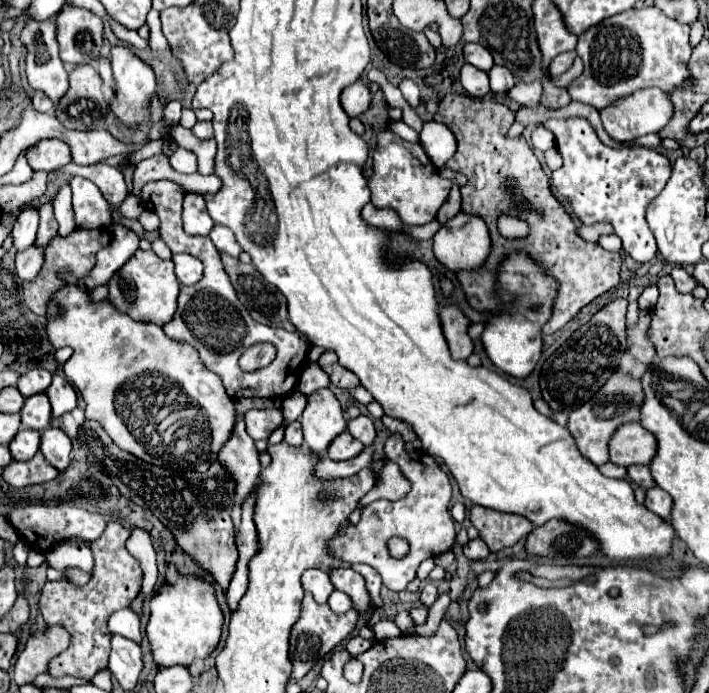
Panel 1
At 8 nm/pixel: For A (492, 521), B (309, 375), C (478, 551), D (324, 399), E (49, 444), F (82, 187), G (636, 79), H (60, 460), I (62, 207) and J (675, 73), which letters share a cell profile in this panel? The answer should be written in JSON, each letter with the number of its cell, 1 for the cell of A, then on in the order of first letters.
{"A":1,"B":2,"C":3,"D":4,"E":5,"F":6,"G":7,"H":5,"I":8,"J":7}

